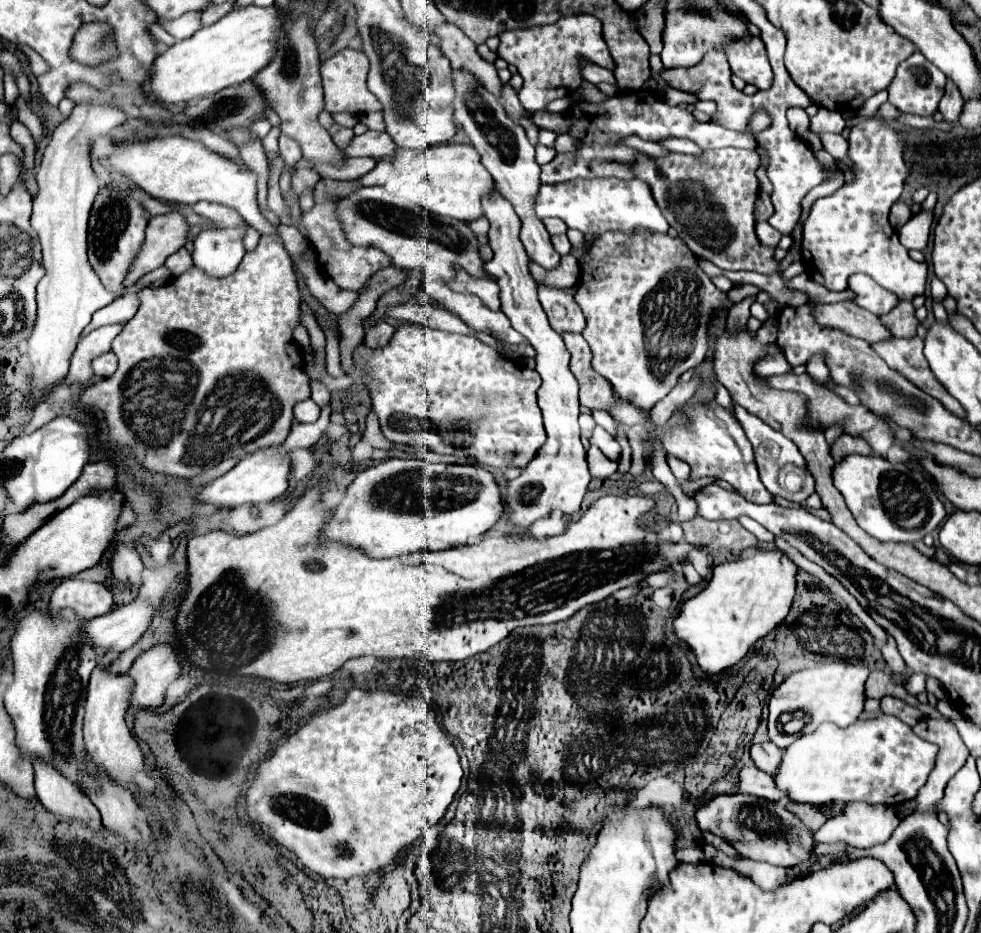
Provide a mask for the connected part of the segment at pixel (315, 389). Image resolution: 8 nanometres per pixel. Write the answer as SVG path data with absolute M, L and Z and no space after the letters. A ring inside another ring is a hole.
M312 382L312 400L314 400L320 408L324 408L324 406L330 402L330 392L328 392L328 388L326 388L324 384L320 384L320 382Z

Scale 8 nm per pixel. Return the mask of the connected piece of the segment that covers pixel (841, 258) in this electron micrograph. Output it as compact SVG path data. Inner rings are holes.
M886 102L876 110L874 116L870 116L868 120L852 128L850 140L848 140L850 144L848 158L850 158L850 172L854 178L846 182L840 190L836 190L832 196L818 198L810 208L810 214L806 218L806 228L804 228L804 240L802 240L802 262L804 262L806 274L814 282L826 286L828 290L846 290L848 278L858 272L868 274L874 282L894 292L900 300L912 300L914 296L920 296L926 290L928 264L914 262L908 256L908 250L900 244L896 230L888 222L890 208L900 198L904 190L904 182L910 176L910 168L906 166L906 160L904 160L904 148L906 148L908 136L890 126L890 124L900 124L898 122L900 116L902 116L900 110L896 110L896 106Z

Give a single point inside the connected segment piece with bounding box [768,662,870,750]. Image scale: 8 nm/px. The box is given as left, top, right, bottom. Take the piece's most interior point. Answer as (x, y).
(829, 693)

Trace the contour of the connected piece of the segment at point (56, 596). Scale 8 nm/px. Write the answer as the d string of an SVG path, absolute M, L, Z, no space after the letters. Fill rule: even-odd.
M68 578L60 582L60 586L52 592L50 598L50 614L56 616L56 612L70 608L74 610L80 620L90 620L96 616L102 616L110 612L112 606L112 594L96 582L84 582L76 578Z

